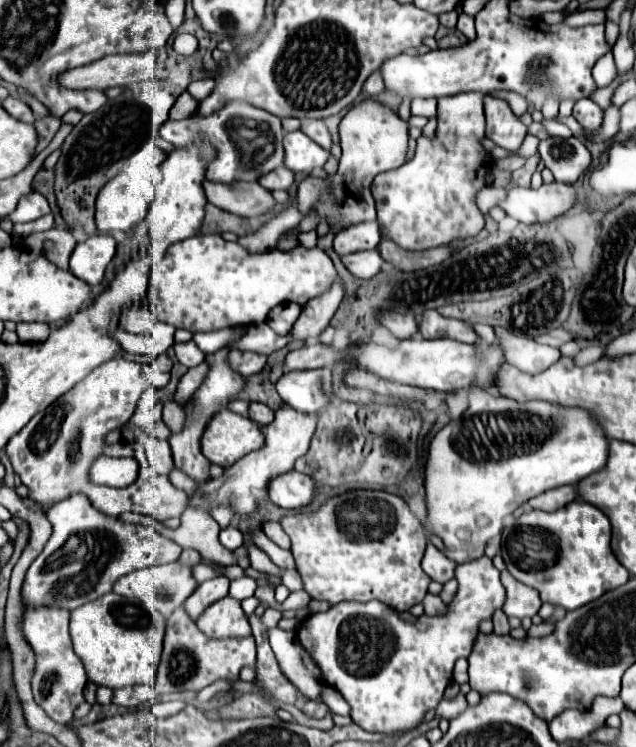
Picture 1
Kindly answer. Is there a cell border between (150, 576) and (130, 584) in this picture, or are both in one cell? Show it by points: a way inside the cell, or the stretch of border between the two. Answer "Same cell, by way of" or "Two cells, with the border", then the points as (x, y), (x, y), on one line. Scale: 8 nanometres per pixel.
Same cell, by way of (140, 584)

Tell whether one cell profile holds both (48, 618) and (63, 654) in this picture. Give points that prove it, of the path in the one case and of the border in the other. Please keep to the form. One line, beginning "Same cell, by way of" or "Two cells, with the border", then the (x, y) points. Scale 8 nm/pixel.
Same cell, by way of (44, 639)

